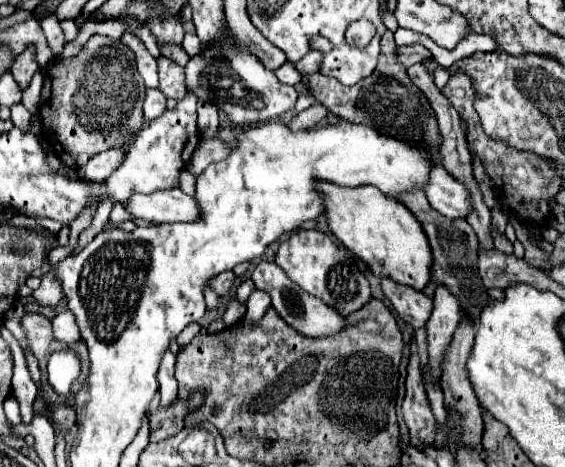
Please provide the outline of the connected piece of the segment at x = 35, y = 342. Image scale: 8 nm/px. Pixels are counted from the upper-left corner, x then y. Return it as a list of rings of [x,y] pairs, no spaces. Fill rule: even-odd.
[[[27,312],[21,320],[25,332],[27,332],[27,342],[31,346],[31,352],[35,354],[37,362],[39,362],[39,368],[41,372],[45,374],[47,372],[47,360],[49,356],[55,352],[55,350],[61,350],[61,348],[67,348],[63,342],[57,342],[53,338],[53,332],[51,332],[51,320],[37,314],[37,312]]]

